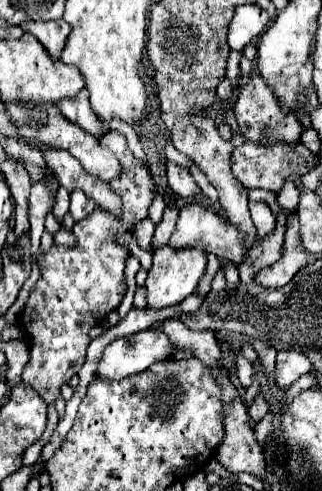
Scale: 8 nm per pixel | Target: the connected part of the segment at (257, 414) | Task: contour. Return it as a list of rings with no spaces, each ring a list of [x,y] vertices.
[[[263,393],[255,395],[255,399],[247,407],[247,413],[249,413],[251,421],[261,421],[267,415],[267,411],[269,411],[269,401],[267,401],[267,397]]]

